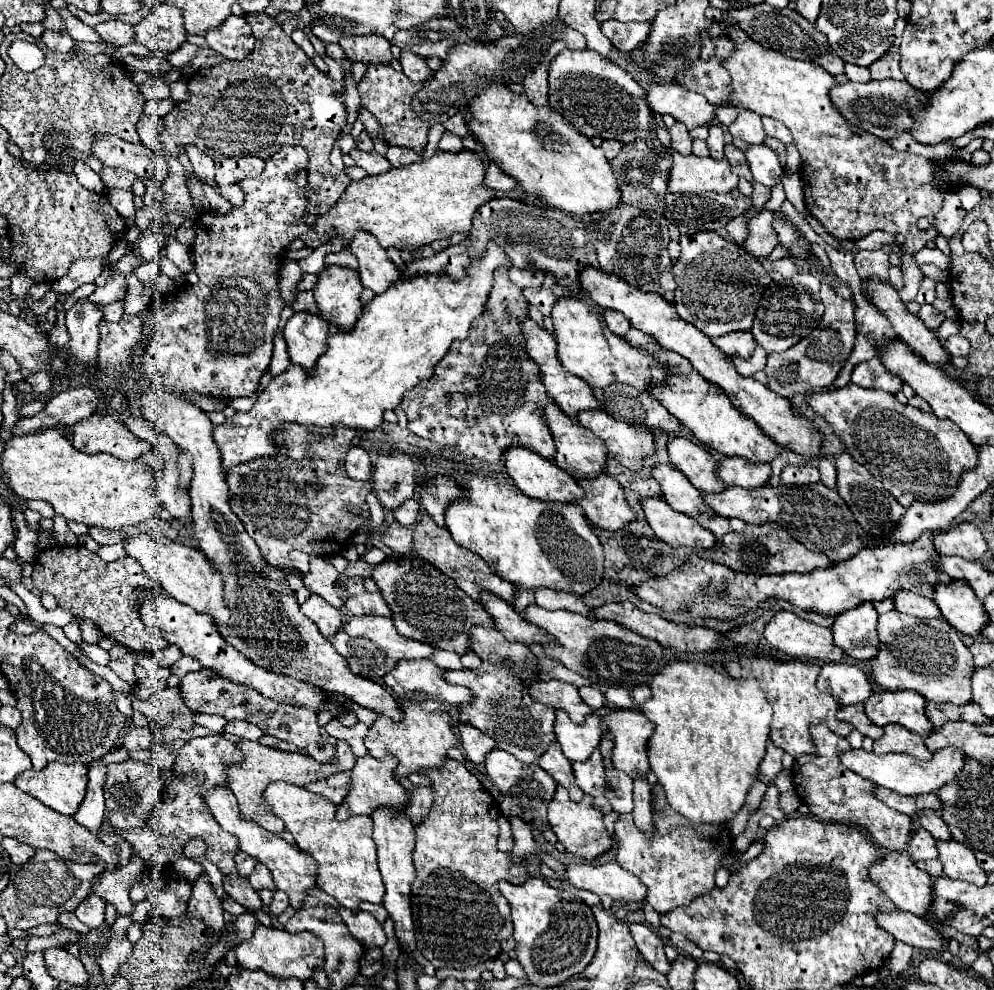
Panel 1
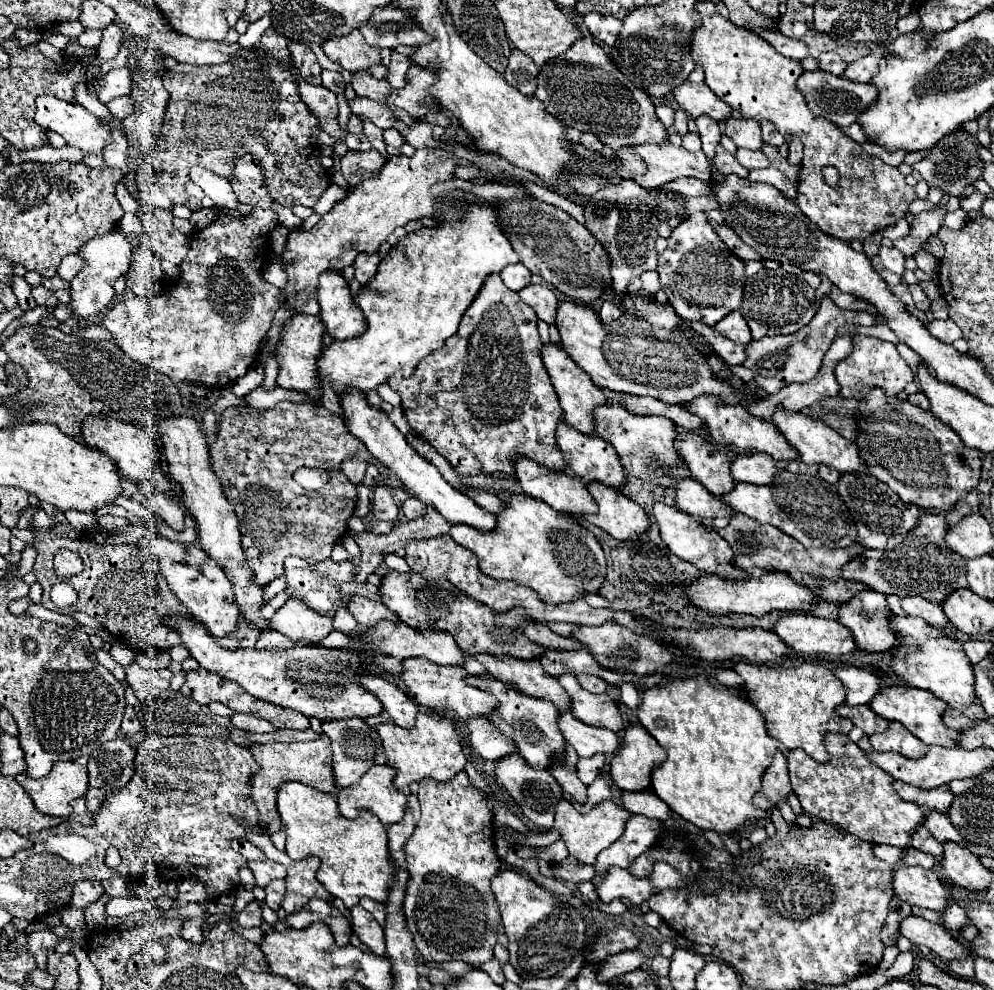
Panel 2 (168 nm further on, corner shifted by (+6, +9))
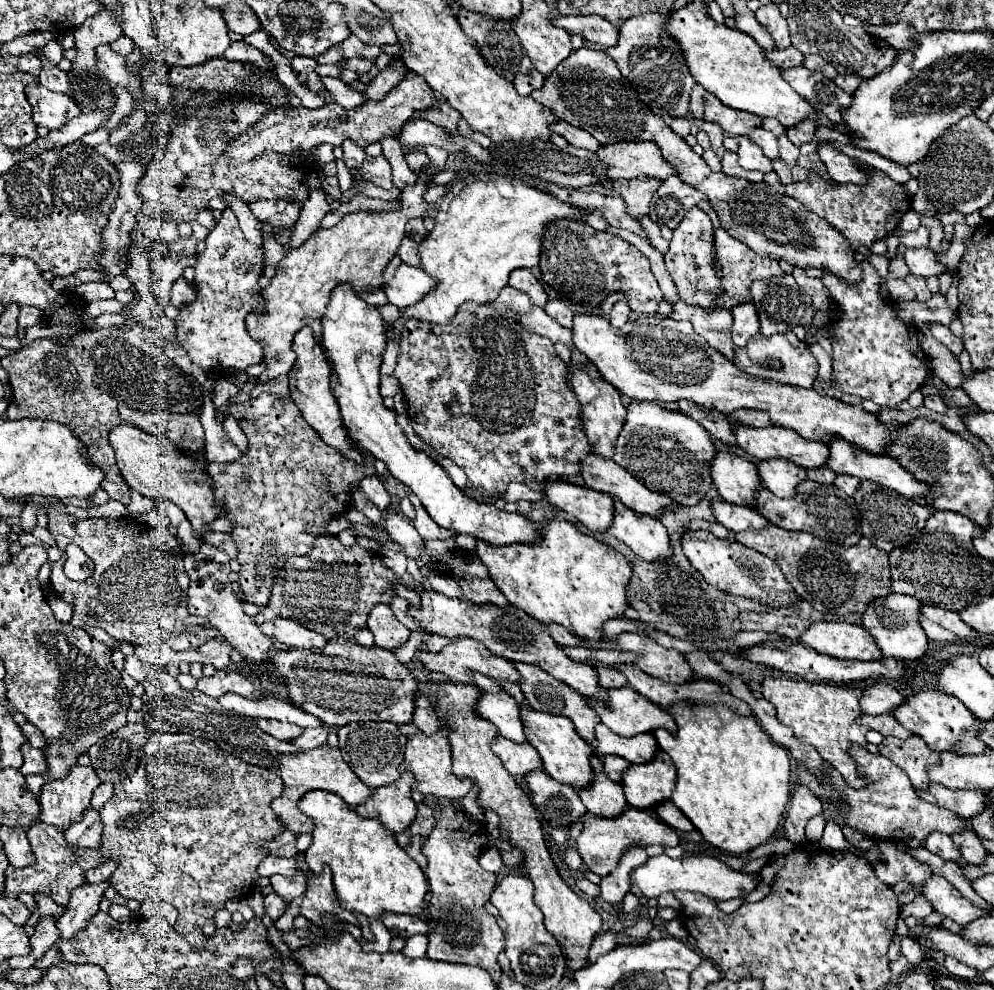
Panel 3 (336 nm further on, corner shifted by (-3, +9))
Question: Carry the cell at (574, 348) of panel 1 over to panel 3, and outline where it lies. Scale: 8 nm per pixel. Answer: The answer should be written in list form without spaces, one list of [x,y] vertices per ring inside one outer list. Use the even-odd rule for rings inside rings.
[[[577,315],[573,323],[573,343],[589,357],[589,361],[593,361],[607,383],[635,401],[673,403],[687,399],[721,413],[741,407],[767,411],[773,425],[793,429],[805,439],[829,443],[837,435],[871,455],[883,455],[893,445],[889,429],[877,419],[877,415],[867,413],[863,405],[847,405],[839,399],[819,395],[813,387],[799,389],[795,385],[747,375],[727,357],[719,355],[719,351],[709,347],[709,343],[697,335],[687,321],[637,317],[623,325],[623,329],[615,329],[605,317]]]

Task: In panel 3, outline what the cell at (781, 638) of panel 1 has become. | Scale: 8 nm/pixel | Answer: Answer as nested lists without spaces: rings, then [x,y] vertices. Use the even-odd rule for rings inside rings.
[[[815,623],[803,635],[801,643],[837,659],[857,661],[879,661],[883,659],[881,649],[867,629],[851,623]]]

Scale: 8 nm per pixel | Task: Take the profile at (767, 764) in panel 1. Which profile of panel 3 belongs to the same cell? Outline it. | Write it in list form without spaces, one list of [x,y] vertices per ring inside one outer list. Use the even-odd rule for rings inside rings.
[[[799,783],[795,785],[795,793],[791,797],[789,803],[789,811],[787,811],[787,819],[785,819],[785,835],[791,843],[799,845],[805,843],[805,825],[811,817],[819,815],[823,811],[821,801],[807,789],[801,787]]]

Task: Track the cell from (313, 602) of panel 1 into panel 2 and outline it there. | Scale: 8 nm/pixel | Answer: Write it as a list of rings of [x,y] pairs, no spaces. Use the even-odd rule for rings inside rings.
[[[288,599],[286,605],[282,605],[270,619],[272,629],[280,631],[288,639],[294,641],[310,641],[318,643],[322,637],[326,637],[332,631],[332,619],[326,615],[320,615],[306,607],[302,599]]]

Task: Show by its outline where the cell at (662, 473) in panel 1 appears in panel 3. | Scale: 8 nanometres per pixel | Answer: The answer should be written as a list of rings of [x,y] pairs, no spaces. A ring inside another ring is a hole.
[[[713,501],[713,515],[721,525],[725,525],[733,533],[741,533],[751,529],[765,529],[769,521],[761,517],[753,507],[743,507],[743,505],[731,505],[725,501]]]

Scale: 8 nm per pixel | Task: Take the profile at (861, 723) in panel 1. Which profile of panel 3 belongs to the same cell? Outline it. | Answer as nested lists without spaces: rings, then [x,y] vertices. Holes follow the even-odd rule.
[[[861,715],[857,719],[861,725],[867,725],[869,729],[873,731],[879,731],[881,735],[885,737],[897,737],[897,739],[909,739],[911,737],[911,731],[903,729],[903,725],[893,717],[893,715],[877,715],[877,717],[871,717],[871,715]]]

